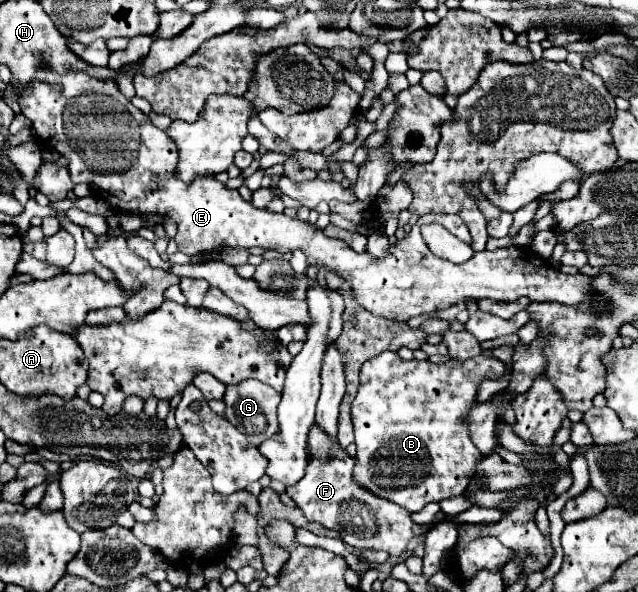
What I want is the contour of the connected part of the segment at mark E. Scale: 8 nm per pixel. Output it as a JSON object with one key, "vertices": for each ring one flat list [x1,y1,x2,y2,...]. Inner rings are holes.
{"vertices":[[38,68,32,84,16,84,16,88,20,92,20,110,32,122,36,138,40,144,52,146,68,160,74,184,96,186,114,212,172,218,178,226,174,239,184,254,221,251,226,246,260,246,276,248,278,252,302,248,308,256,308,264,328,266,352,284,360,306,376,316,394,320,408,320,424,312,446,310,458,302,480,298,514,302,524,296,530,302,558,302,566,306,588,304,594,312,612,312,614,308,610,300,604,300,604,296,594,290,594,276,566,276,530,248,512,248,512,252,510,248,474,252,464,264,452,264,450,260,438,258,426,246,420,228,438,222,450,234,466,242,466,234,470,232,464,220,454,214,420,216,412,232,398,242,398,246,392,246,386,258,372,258,354,252,342,240,328,238,322,230,298,218,254,208,236,190,228,190,212,176,198,176,198,180,186,184,174,176,178,164,174,140,170,140,164,130,156,128,146,114,134,108,114,80,94,80,92,76,86,76,86,72,60,74,52,68],[108,166,116,166,116,170,108,170]]}

